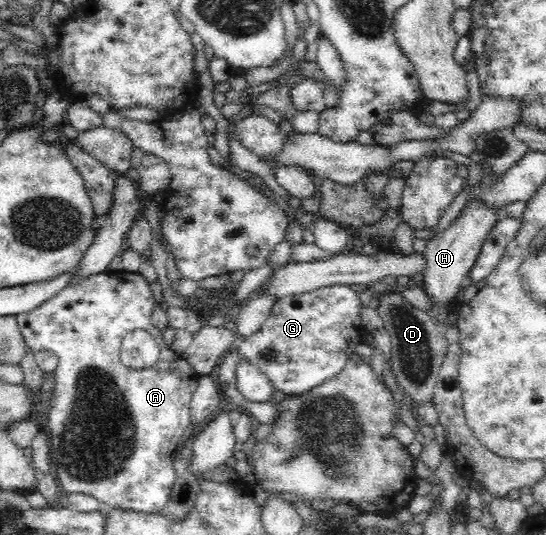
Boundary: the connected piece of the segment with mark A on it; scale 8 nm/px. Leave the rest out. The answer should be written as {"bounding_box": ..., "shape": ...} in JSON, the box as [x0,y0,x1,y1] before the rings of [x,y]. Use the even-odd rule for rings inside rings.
{"bounding_box":[16,266,200,514],"shape":[[[115,266],[109,272],[95,274],[77,283],[72,283],[64,290],[61,290],[60,293],[55,294],[50,300],[43,302],[38,308],[27,313],[16,315],[17,323],[19,324],[19,329],[21,330],[26,346],[30,347],[34,353],[43,350],[53,352],[58,359],[54,374],[56,386],[54,386],[53,390],[53,396],[56,396],[56,398],[52,397],[52,406],[50,406],[48,414],[48,421],[50,423],[49,458],[50,463],[54,464],[55,474],[58,476],[60,484],[62,484],[62,490],[64,490],[67,495],[74,494],[74,492],[82,492],[82,494],[94,496],[94,498],[107,509],[130,510],[144,514],[160,513],[164,506],[166,506],[166,502],[170,499],[172,486],[174,486],[174,482],[176,482],[176,471],[174,471],[172,454],[174,454],[176,448],[178,448],[178,442],[180,442],[180,439],[184,436],[184,430],[191,424],[190,405],[192,395],[196,390],[196,384],[198,384],[198,378],[200,377],[183,356],[180,357],[175,352],[172,352],[172,349],[164,343],[161,330],[155,327],[154,323],[151,321],[151,312],[153,306],[156,304],[154,295],[152,295],[152,291],[150,290],[151,283],[152,282],[148,282],[138,272],[122,271]],[[138,330],[148,332],[160,349],[159,362],[154,363],[154,366],[144,369],[132,369],[124,366],[121,363],[121,356],[119,355],[122,337],[126,333]]]}

